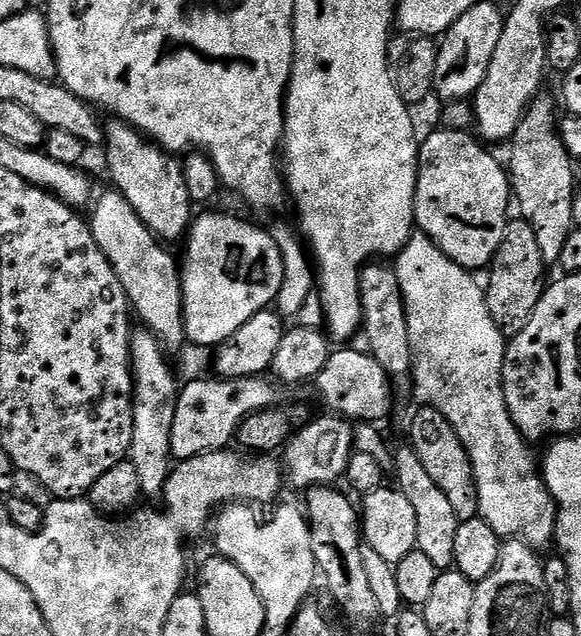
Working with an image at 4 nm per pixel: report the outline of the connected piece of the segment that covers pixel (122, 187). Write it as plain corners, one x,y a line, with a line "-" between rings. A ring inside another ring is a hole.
116,119
110,122
103,129
103,146
105,161
109,164
109,177
113,180
112,188
127,199
134,216
158,242
180,242
191,225
191,202
182,166
169,165
170,156
146,140
132,125

